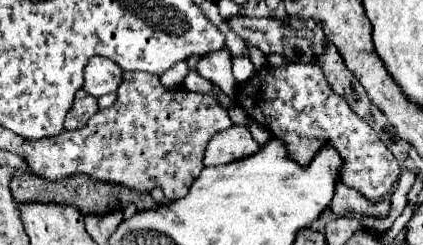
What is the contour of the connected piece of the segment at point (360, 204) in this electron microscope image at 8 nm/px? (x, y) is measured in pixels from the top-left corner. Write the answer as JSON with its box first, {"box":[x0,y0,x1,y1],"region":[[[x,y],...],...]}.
{"box":[329,182,391,216],"region":[[[341,182],[335,186],[335,196],[333,202],[329,204],[329,210],[337,216],[385,216],[389,212],[391,206],[390,198],[385,198],[379,204],[373,204],[369,200],[363,198],[363,194],[359,194],[353,188],[345,188]]]}

